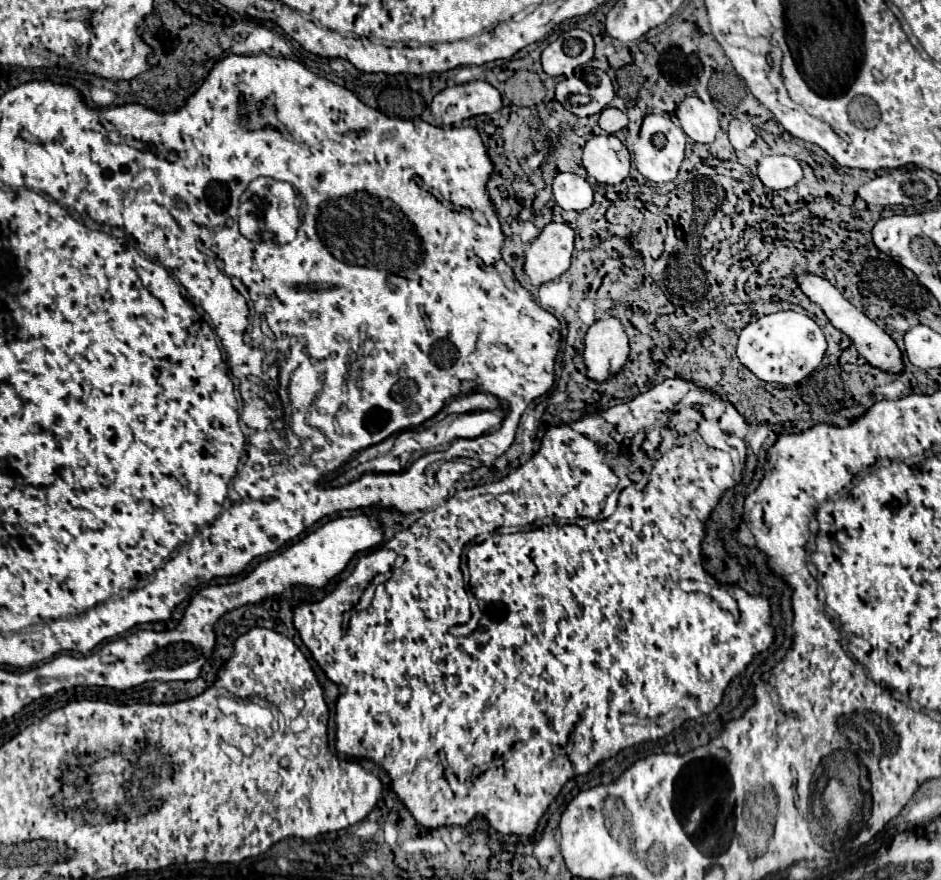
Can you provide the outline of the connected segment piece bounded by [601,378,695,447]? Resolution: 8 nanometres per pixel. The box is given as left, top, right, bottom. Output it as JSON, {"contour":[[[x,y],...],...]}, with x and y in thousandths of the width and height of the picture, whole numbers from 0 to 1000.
{"contour":[[[709,430],[709,432],[705,432],[702,436],[690,441],[688,445],[675,450],[673,455],[664,457],[664,459],[656,459],[656,461],[651,461],[651,464],[639,468],[639,473],[643,478],[651,483],[650,497],[660,503],[662,508],[670,508],[670,501],[677,489],[682,489],[685,484],[696,484],[698,477],[702,475],[702,470],[705,470],[707,466],[713,466],[715,461],[719,461],[719,459],[725,456],[726,450],[734,445],[734,443],[739,443],[739,441],[736,441],[736,434],[726,432],[726,430]]]}

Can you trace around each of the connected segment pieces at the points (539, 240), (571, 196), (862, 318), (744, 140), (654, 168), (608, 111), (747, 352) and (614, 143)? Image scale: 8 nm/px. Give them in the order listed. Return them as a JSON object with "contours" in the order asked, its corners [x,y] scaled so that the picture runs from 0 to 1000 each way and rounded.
{"contours":[[[[581,255],[558,286],[556,305],[564,323],[573,325],[592,318],[598,309],[603,309],[609,284],[611,261],[603,255]]],[[[592,198],[588,205],[588,223],[600,239],[622,239],[630,232],[630,214],[613,198]]],[[[845,307],[843,309],[843,316],[845,316],[845,320],[849,323],[849,327],[851,327],[851,332],[864,343],[864,345],[868,345],[875,355],[877,355],[877,359],[881,361],[881,366],[892,375],[892,377],[896,377],[898,382],[902,382],[902,386],[906,389],[906,393],[911,395],[911,400],[926,414],[926,416],[930,416],[930,418],[934,418],[934,420],[938,420],[938,423],[943,423],[943,425],[960,425],[962,423],[962,414],[960,414],[960,402],[957,402],[957,398],[953,395],[953,391],[949,389],[949,384],[936,373],[936,370],[932,370],[926,361],[921,361],[915,352],[911,352],[904,343],[900,343],[898,339],[896,339],[896,334],[881,320],[881,318],[877,318],[877,316],[872,316],[872,314],[866,314],[866,311],[862,311],[862,309],[855,309],[855,307]]],[[[777,136],[775,139],[775,159],[781,170],[792,170],[802,161],[802,148],[798,139],[787,139],[787,136]]],[[[690,130],[683,136],[681,150],[677,155],[677,159],[673,161],[673,182],[677,193],[692,207],[713,207],[719,200],[719,193],[726,184],[728,177],[728,161],[730,161],[730,152],[717,143],[711,134],[698,132],[698,130]]],[[[643,123],[637,132],[637,143],[645,150],[645,152],[654,152],[656,148],[664,145],[668,141],[666,130],[656,125],[656,123]]],[[[836,352],[824,355],[798,366],[785,380],[783,405],[790,416],[794,416],[811,434],[828,434],[834,439],[847,436],[860,427],[875,409],[879,398],[879,386],[872,373],[855,357]]],[[[630,155],[620,170],[620,189],[639,209],[658,209],[668,198],[668,173],[656,155]]]]}

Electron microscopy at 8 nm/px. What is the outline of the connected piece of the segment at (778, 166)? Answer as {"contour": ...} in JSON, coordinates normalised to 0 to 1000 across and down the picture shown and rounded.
{"contour":[[[813,177],[804,189],[807,205],[821,216],[843,214],[851,202],[853,193],[849,184],[841,177]]]}

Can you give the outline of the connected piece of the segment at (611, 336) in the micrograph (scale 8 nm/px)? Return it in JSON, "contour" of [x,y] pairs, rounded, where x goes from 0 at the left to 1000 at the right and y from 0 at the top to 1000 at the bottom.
{"contour":[[[643,359],[630,366],[622,380],[622,416],[628,432],[641,434],[658,425],[668,405],[668,386],[658,361]]]}

